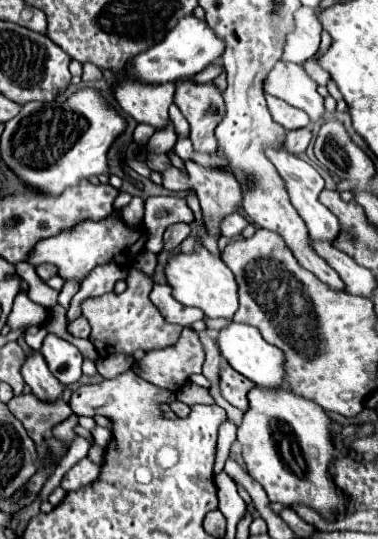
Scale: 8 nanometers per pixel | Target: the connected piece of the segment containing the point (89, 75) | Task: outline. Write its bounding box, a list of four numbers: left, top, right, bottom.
[81,62,102,82]

